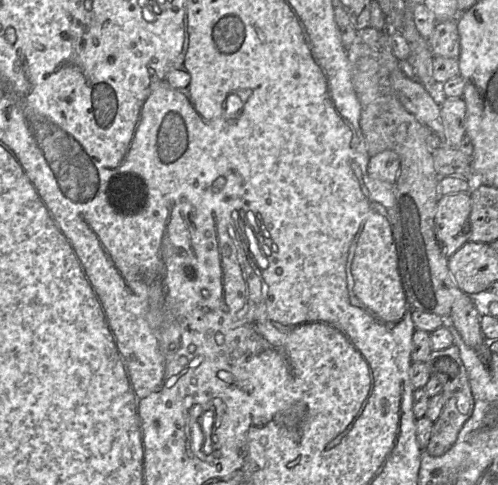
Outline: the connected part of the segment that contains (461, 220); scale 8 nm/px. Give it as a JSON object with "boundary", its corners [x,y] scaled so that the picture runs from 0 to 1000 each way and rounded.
{"boundary":[[[942,396],[884,402],[873,439],[873,485],[896,530],[906,530],[940,497],[946,439]]]}

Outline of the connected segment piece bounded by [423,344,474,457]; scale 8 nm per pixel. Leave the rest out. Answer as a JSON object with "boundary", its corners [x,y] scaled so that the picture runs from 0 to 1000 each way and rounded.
{"boundary":[[[910,709],[890,722],[867,722],[853,748],[857,748],[865,773],[876,775],[886,788],[886,810],[892,816],[890,843],[880,864],[869,872],[861,911],[849,928],[869,942],[880,942],[894,936],[914,913],[926,882],[950,849],[952,823],[918,713]]]}

